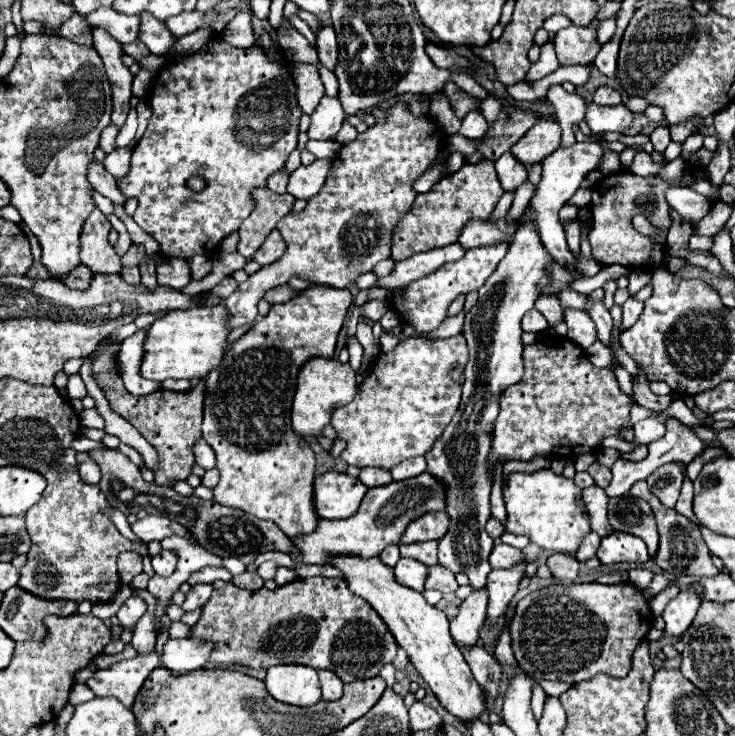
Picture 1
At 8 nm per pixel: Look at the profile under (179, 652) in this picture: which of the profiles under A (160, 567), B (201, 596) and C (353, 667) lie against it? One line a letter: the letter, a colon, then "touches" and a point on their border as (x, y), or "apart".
A: apart
B: apart
C: touches (205, 640)

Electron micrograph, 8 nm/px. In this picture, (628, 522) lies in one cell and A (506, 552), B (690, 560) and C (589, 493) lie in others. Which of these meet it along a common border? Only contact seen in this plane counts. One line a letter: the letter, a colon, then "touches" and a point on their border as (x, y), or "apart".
A: apart
B: touches (654, 517)
C: touches (607, 515)

